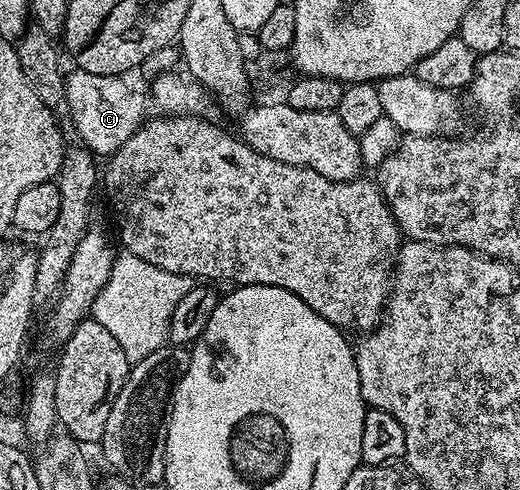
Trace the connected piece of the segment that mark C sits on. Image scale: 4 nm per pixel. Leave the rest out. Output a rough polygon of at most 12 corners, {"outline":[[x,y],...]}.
{"outline":[[70,70],[69,116],[97,157],[145,122],[120,75]]}

